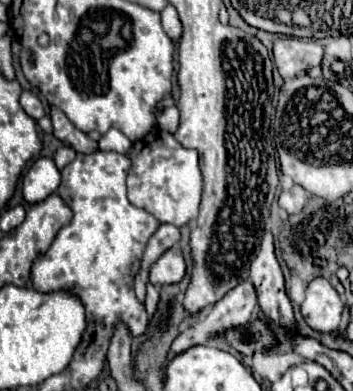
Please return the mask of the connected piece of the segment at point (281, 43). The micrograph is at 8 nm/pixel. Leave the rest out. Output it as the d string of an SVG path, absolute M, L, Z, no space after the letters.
M281 38L273 44L273 58L283 78L295 78L321 64L323 46L307 38Z

